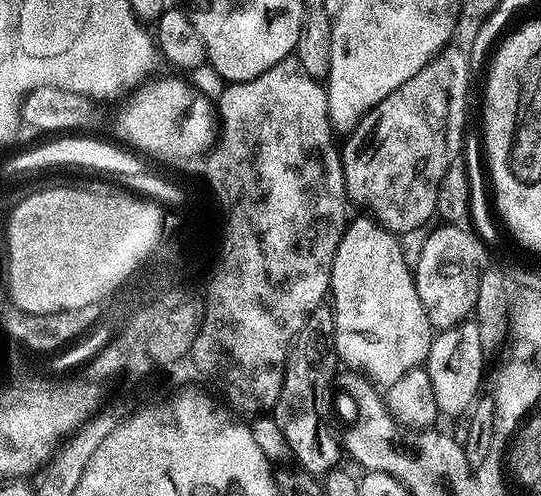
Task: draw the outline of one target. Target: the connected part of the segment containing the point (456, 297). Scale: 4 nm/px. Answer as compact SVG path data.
M452 224L438 227L430 229L432 232L419 248L419 257L416 260L414 257L413 275L421 306L425 306L432 329L442 330L457 326L474 313L485 244L474 231L466 228Z

